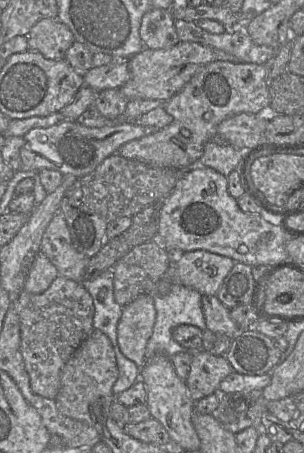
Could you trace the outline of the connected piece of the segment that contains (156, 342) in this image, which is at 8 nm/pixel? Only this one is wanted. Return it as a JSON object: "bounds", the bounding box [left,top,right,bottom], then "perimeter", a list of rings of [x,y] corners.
{"bounds":[145,282,207,361],"perimeter":[[[174,282],[170,292],[165,295],[152,294],[154,306],[156,309],[156,320],[153,327],[153,333],[146,346],[145,361],[155,354],[164,354],[171,357],[176,353],[186,351],[186,349],[176,342],[172,336],[172,331],[179,325],[193,325],[202,331],[207,329],[203,310],[202,295],[179,282]]]}

